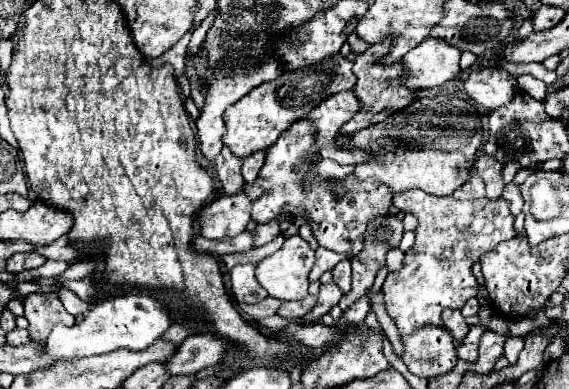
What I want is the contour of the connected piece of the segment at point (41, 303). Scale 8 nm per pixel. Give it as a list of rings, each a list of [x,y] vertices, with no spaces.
[[[30,293],[24,299],[24,317],[30,321],[30,339],[42,341],[46,335],[50,335],[52,327],[56,323],[74,325],[74,317],[64,309],[62,301],[56,295],[42,295],[42,293]]]

